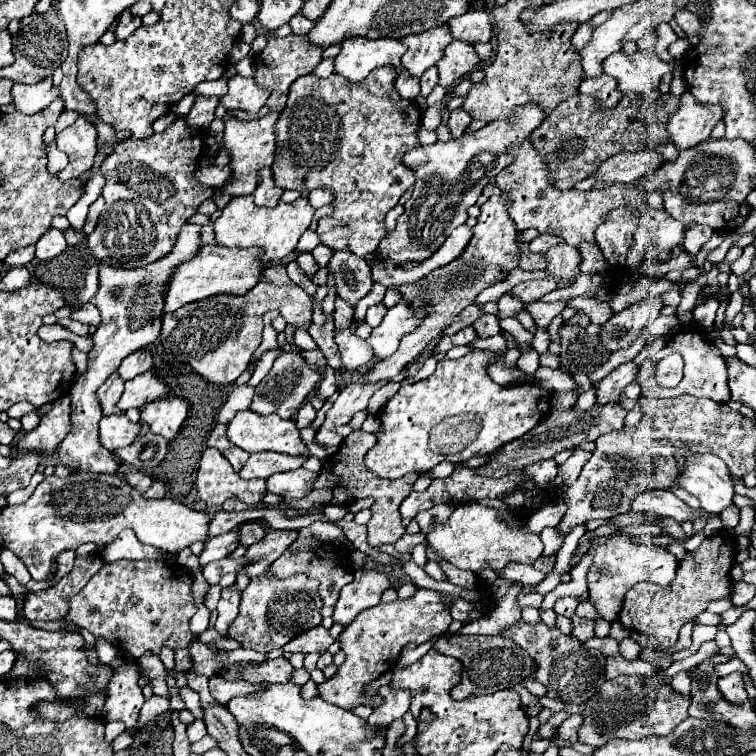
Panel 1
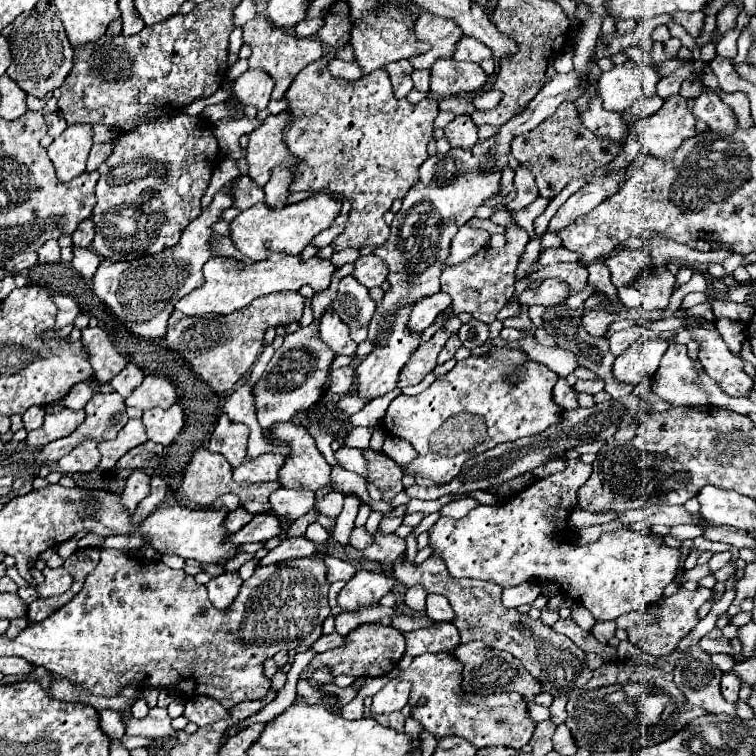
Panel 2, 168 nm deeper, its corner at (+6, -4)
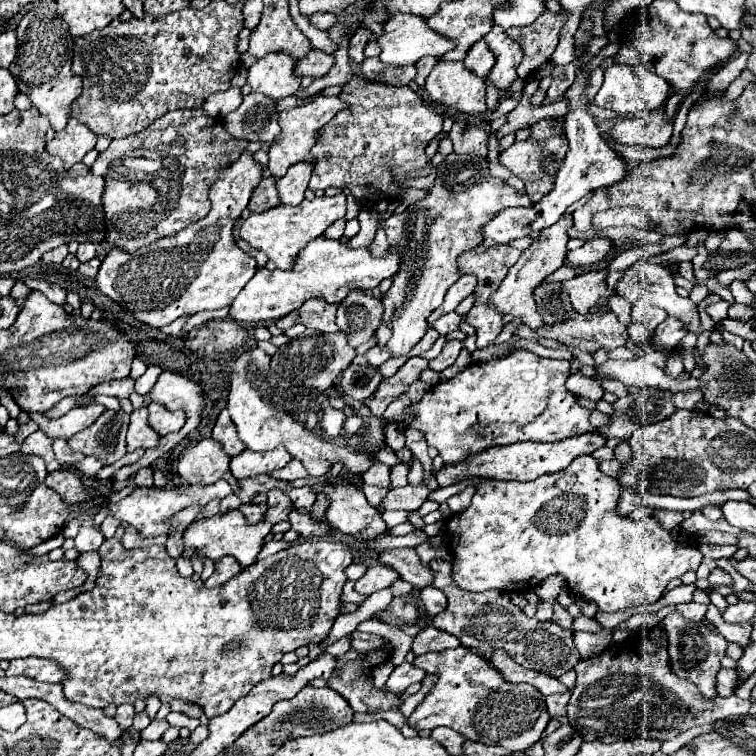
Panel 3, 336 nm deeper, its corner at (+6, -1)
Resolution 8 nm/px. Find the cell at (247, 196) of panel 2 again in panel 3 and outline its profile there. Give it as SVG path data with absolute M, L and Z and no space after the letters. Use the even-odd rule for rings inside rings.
M273 178L261 180L261 184L251 194L249 210L251 212L263 212L263 210L277 206L277 204L279 204L279 196L277 196L277 190L275 190L275 180Z

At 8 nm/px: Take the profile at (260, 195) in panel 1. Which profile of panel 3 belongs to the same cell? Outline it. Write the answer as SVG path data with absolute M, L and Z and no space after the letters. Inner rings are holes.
M293 164L289 172L277 180L277 194L283 204L299 204L305 196L313 164Z

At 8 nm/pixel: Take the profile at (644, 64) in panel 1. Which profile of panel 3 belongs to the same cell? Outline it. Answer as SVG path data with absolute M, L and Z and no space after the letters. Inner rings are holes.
M613 64L605 70L605 80L597 96L593 98L595 106L609 108L617 114L633 114L633 112L651 112L659 108L669 96L667 80L659 74L647 70L645 66L625 66L625 64Z

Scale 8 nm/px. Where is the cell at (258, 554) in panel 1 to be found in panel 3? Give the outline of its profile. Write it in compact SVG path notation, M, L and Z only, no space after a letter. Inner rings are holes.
M319 496L319 498L315 500L315 504L313 504L311 512L309 512L309 516L311 516L311 520L313 520L313 522L321 522L321 520L323 520L325 506L327 506L327 498L325 498L325 496Z

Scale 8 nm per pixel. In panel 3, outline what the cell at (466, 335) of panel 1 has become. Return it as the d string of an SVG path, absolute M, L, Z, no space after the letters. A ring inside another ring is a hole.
M449 340L449 342L445 344L443 352L441 352L435 360L431 360L431 362L429 362L429 368L431 368L431 370L437 370L437 372L445 370L447 366L451 366L451 364L457 360L457 356L459 356L459 350L461 350L461 348L463 348L463 344L461 344L459 340Z

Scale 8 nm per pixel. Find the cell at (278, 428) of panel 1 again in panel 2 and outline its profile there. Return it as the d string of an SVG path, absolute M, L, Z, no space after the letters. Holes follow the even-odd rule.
M277 423L273 427L275 437L287 441L291 447L291 455L281 467L281 485L287 489L309 489L317 493L325 489L325 493L335 491L331 481L331 465L327 465L325 457L319 453L315 439L307 429L295 423Z

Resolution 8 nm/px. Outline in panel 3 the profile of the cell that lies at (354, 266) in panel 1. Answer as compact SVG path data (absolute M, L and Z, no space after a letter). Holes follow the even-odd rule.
M357 288L351 290L347 298L339 304L337 324L341 332L349 336L349 344L355 348L373 336L381 322L381 314L383 314L381 300Z

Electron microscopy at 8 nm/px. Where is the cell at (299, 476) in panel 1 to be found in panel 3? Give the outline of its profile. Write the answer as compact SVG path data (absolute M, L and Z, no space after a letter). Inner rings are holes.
M295 508L289 512L289 522L291 522L291 528L303 536L325 536L325 534L329 534L329 526L317 526L315 522L311 522L311 518L307 514L301 514Z

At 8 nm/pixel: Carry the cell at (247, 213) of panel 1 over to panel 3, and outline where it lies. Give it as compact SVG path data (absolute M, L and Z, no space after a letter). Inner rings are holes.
M345 194L337 196L323 196L313 200L303 200L299 206L279 204L275 208L269 208L265 212L251 212L249 218L241 224L241 238L255 250L261 250L269 256L271 262L275 262L277 268L289 270L295 254L307 246L311 240L321 236L327 226L331 226L335 220L345 216Z

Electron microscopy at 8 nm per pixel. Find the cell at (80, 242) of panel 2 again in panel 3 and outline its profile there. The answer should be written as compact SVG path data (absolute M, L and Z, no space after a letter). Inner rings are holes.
M81 242L75 256L77 256L81 262L87 262L87 260L95 258L95 244L93 244L93 242Z

